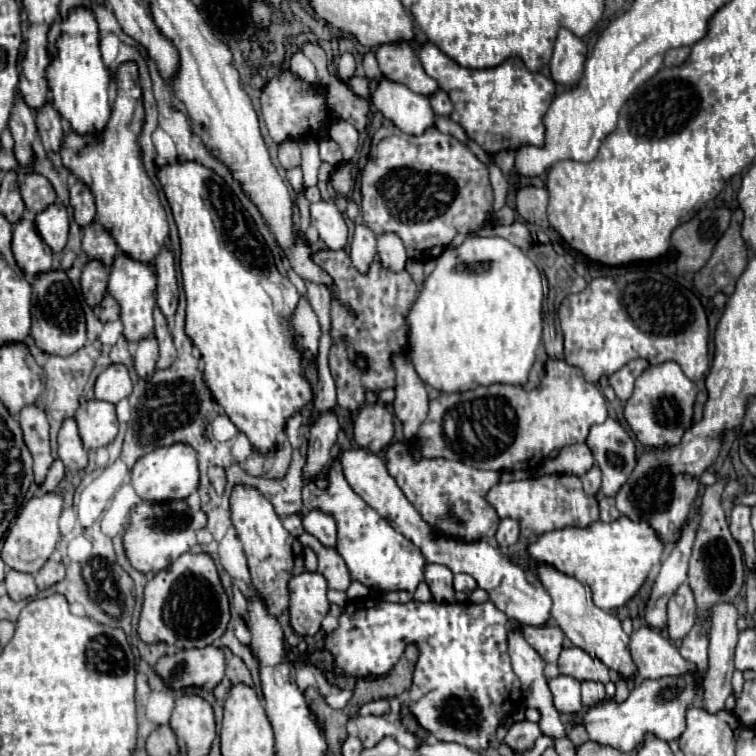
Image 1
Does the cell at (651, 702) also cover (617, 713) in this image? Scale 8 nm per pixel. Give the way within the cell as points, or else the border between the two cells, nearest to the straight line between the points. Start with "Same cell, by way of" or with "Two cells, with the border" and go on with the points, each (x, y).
Same cell, by way of (625, 721)

